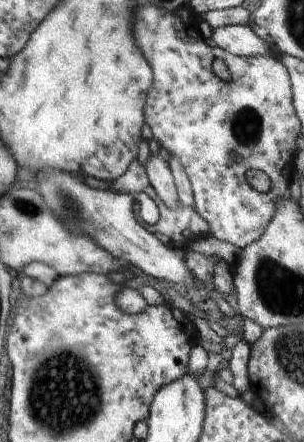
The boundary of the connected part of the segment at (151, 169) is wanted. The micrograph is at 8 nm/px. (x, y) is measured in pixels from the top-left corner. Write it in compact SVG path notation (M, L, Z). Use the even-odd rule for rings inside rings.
M157 153L157 155L149 155L145 166L148 181L157 191L157 197L163 199L167 207L177 205L179 201L176 186L167 162Z

